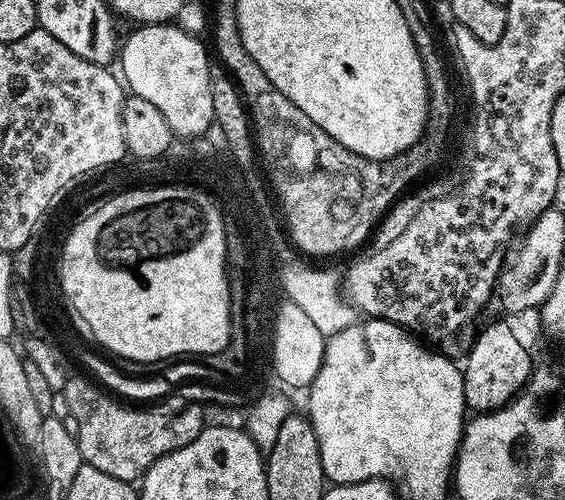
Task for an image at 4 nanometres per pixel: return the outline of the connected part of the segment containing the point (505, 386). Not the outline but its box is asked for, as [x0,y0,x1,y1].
[461,322,533,412]

